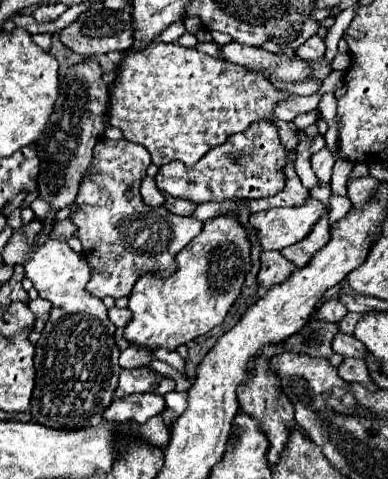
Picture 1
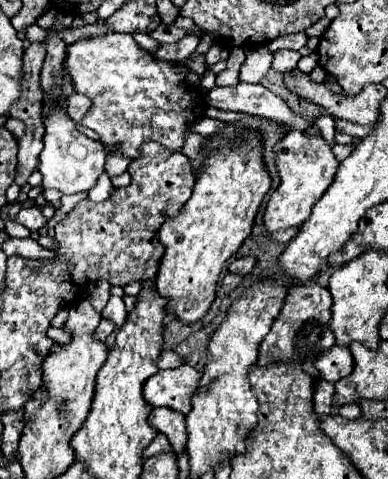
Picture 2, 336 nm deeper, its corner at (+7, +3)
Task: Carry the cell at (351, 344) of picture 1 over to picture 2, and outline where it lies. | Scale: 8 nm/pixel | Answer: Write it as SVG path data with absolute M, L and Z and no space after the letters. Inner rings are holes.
M332 346L330 350L322 352L314 364L320 370L320 378L328 382L338 382L340 378L348 376L354 368L354 358L348 348Z

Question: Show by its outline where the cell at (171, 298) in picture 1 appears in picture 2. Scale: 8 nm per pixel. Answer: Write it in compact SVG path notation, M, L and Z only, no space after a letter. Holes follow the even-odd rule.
M254 134L248 142L230 144L212 152L206 160L190 200L176 218L168 218L158 230L158 240L166 248L156 274L156 292L166 298L166 312L174 312L182 324L198 322L206 316L216 298L216 282L228 258L250 236L262 198L270 190L270 176L262 162L262 144Z

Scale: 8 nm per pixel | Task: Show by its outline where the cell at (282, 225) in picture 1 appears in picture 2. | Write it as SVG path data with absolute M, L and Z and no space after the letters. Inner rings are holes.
M290 130L276 146L276 170L280 176L280 186L268 200L264 212L264 226L268 232L298 228L304 220L308 220L312 206L320 200L324 190L328 190L330 182L334 182L334 174L338 170L338 162L330 150L330 146L318 136L308 138L300 130Z

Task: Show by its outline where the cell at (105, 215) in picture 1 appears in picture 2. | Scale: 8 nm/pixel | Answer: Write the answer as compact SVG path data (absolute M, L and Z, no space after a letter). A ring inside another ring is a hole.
M54 110L46 120L46 134L44 134L44 150L40 154L38 170L44 176L42 188L44 190L58 190L60 194L76 194L88 192L96 186L96 180L106 172L106 156L108 150L100 140L90 140L88 136L76 130L76 124L68 118L68 114Z

